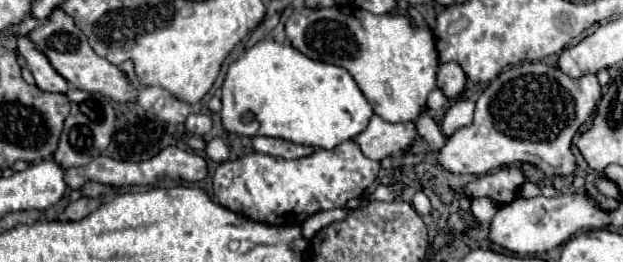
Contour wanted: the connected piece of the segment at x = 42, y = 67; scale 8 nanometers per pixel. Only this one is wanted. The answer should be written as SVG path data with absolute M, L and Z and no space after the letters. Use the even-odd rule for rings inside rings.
M18 37L18 51L24 55L34 79L36 79L36 87L40 91L48 91L48 93L66 93L68 91L68 81L64 81L64 77L60 77L52 65L48 65L48 59L36 49L36 45L32 45L32 41L28 41L28 37Z

